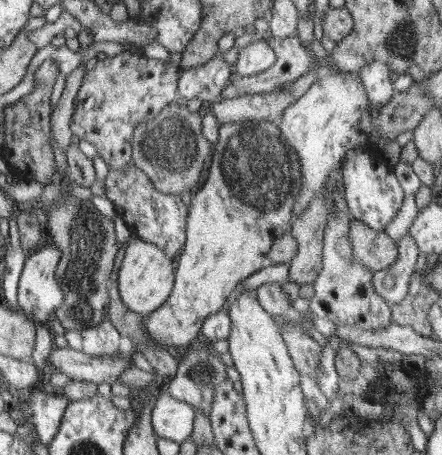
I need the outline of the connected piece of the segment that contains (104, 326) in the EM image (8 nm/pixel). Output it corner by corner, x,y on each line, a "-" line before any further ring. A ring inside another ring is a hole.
109,319
102,320
94,327
76,330
66,330
64,337
68,348
84,352
88,355
102,356
118,353
120,335
118,329

